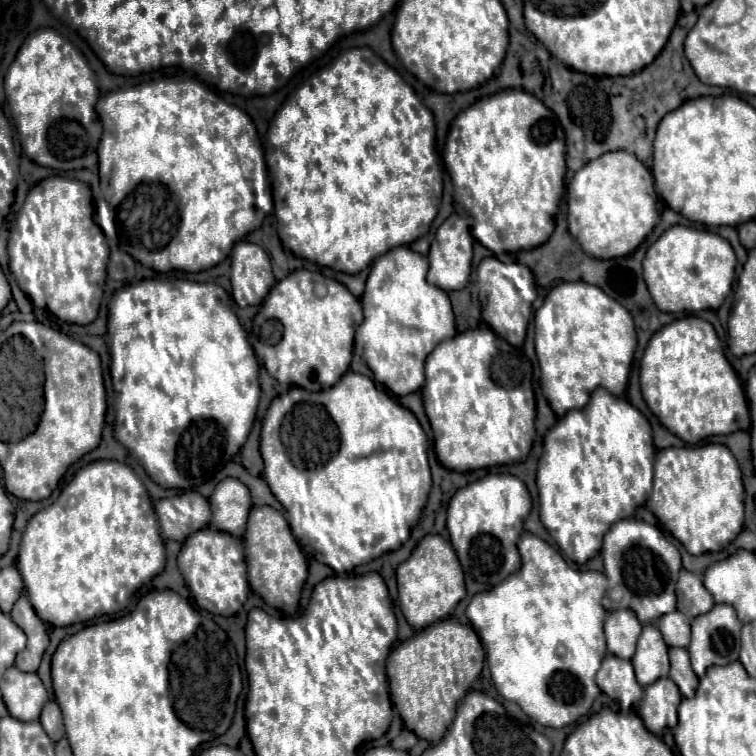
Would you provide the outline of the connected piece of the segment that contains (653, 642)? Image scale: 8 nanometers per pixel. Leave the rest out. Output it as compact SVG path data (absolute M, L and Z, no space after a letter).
M645 624L643 632L639 636L637 652L631 658L631 664L635 668L635 676L639 684L645 688L647 684L653 684L655 680L667 676L667 644L661 636L661 632L653 624Z

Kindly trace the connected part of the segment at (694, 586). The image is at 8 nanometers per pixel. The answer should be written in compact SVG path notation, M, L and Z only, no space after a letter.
M681 570L677 590L677 610L683 612L687 618L695 618L703 612L709 612L715 606L715 600L703 586L703 580L689 570Z

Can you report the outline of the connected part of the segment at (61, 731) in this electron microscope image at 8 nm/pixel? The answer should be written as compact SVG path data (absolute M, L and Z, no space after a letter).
M47 702L43 706L43 712L41 712L41 724L47 732L47 736L53 740L53 742L59 742L63 736L65 736L65 728L63 728L63 718L61 718L61 708L57 702Z

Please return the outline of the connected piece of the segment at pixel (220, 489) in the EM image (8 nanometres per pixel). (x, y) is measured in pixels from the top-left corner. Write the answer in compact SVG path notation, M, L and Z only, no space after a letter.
M225 478L215 486L209 502L213 510L211 526L215 530L241 538L251 510L251 496L247 486L237 478Z

